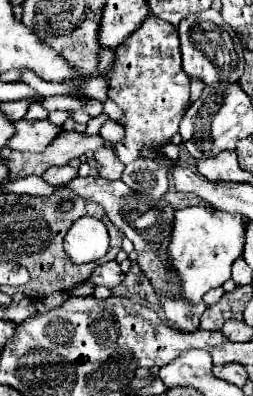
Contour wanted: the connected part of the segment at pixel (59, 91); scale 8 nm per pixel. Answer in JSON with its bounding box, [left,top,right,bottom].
[21,70,73,97]

